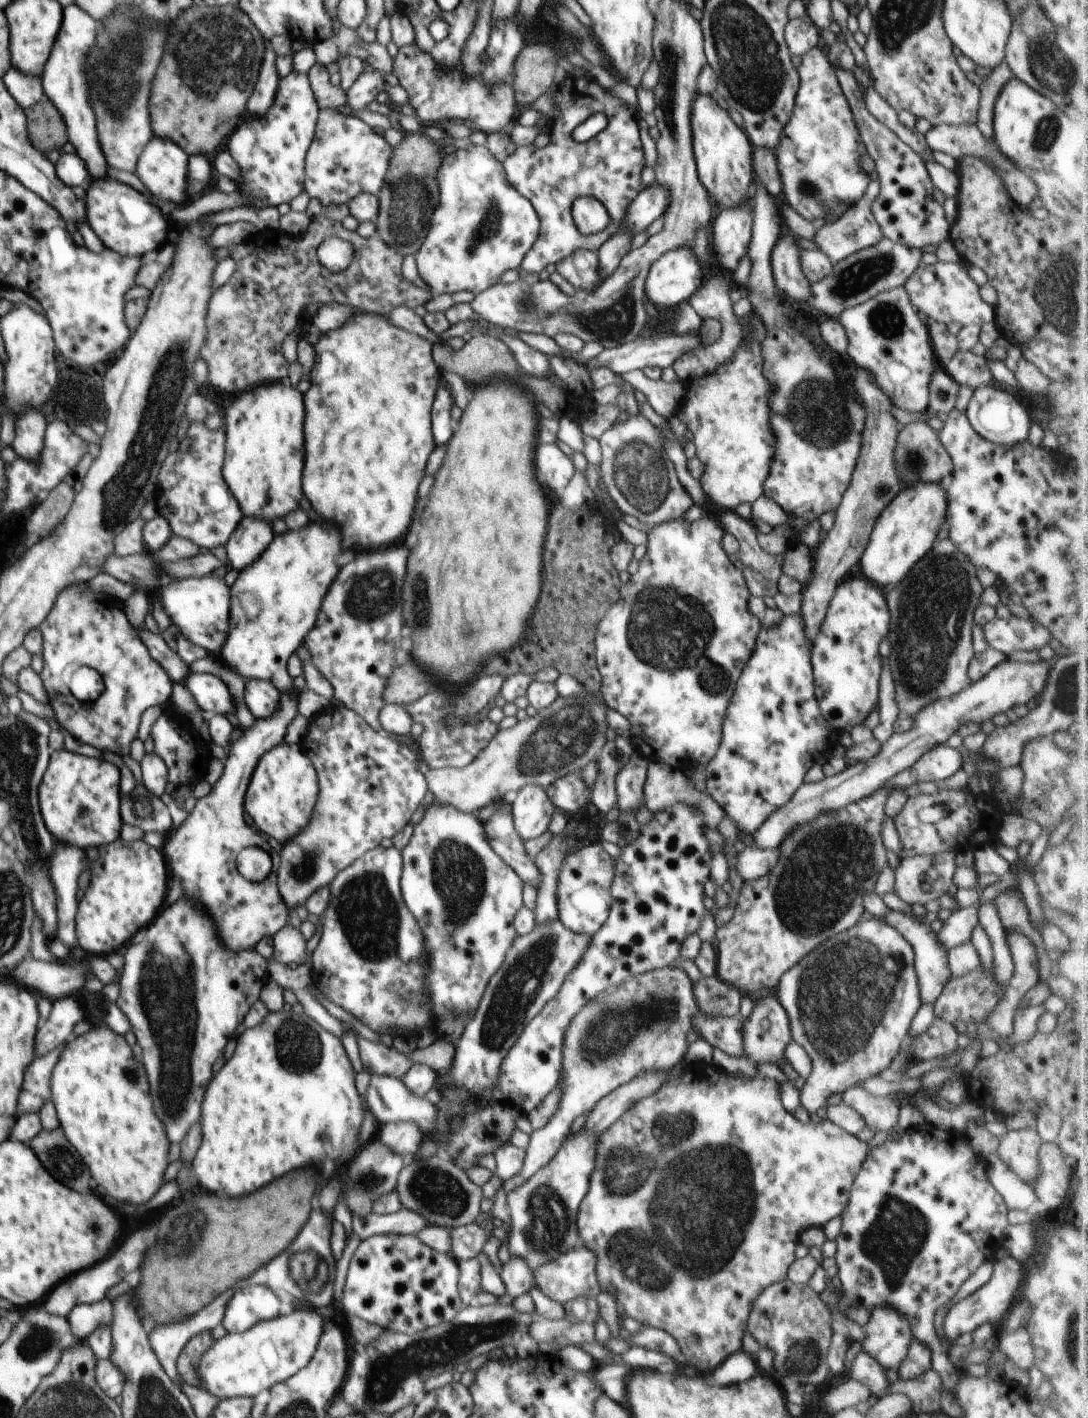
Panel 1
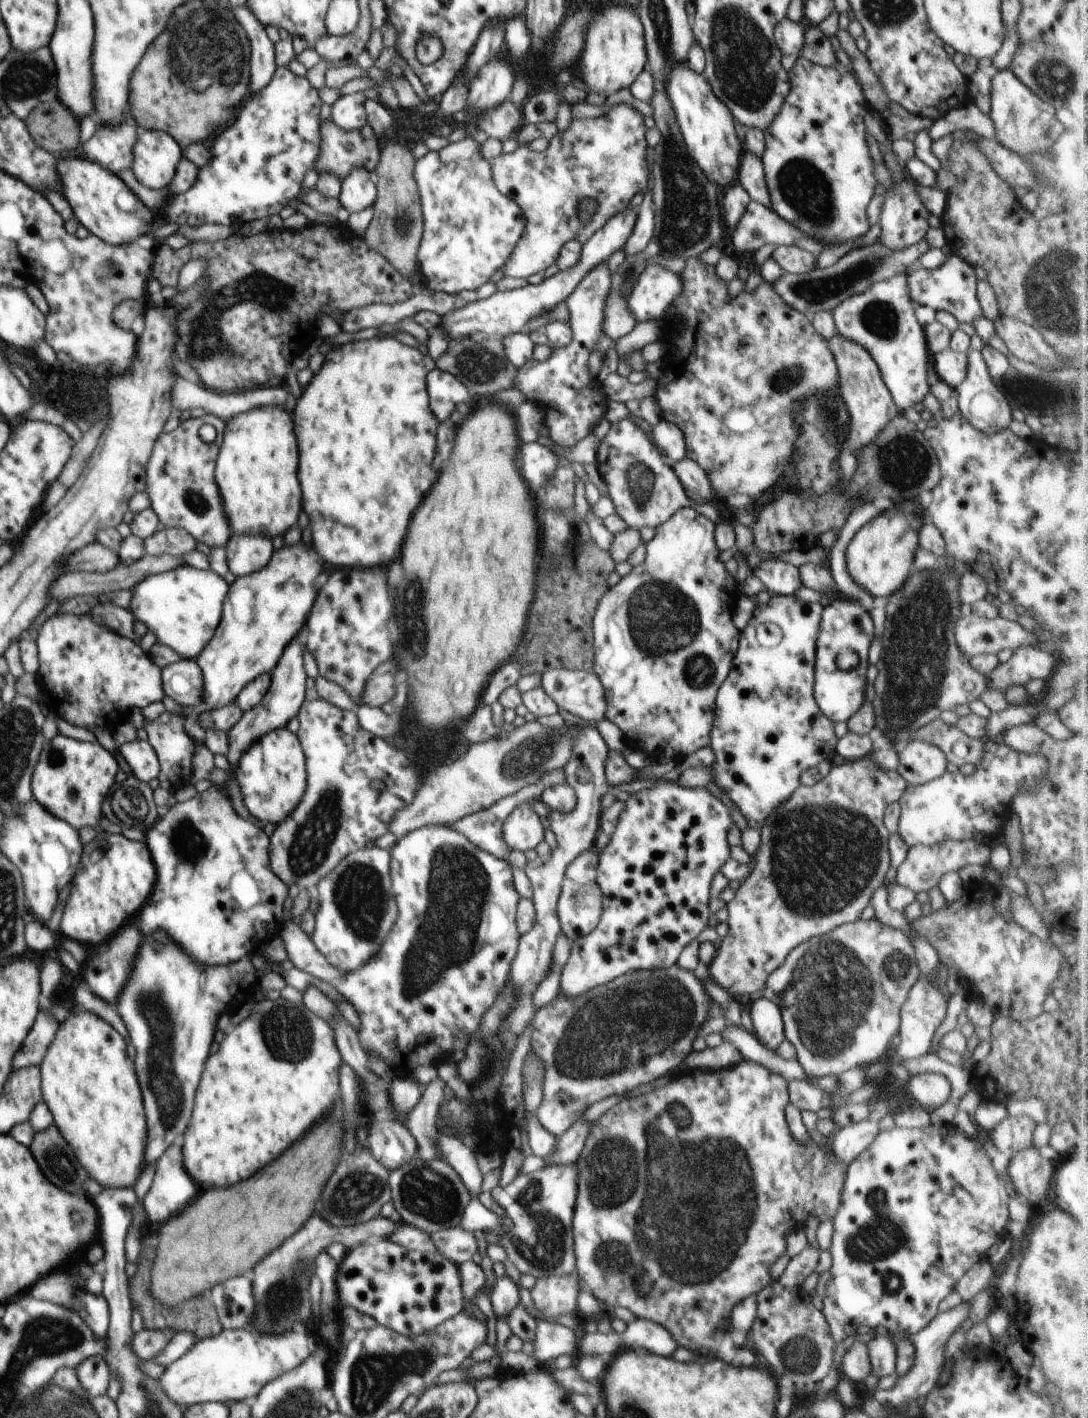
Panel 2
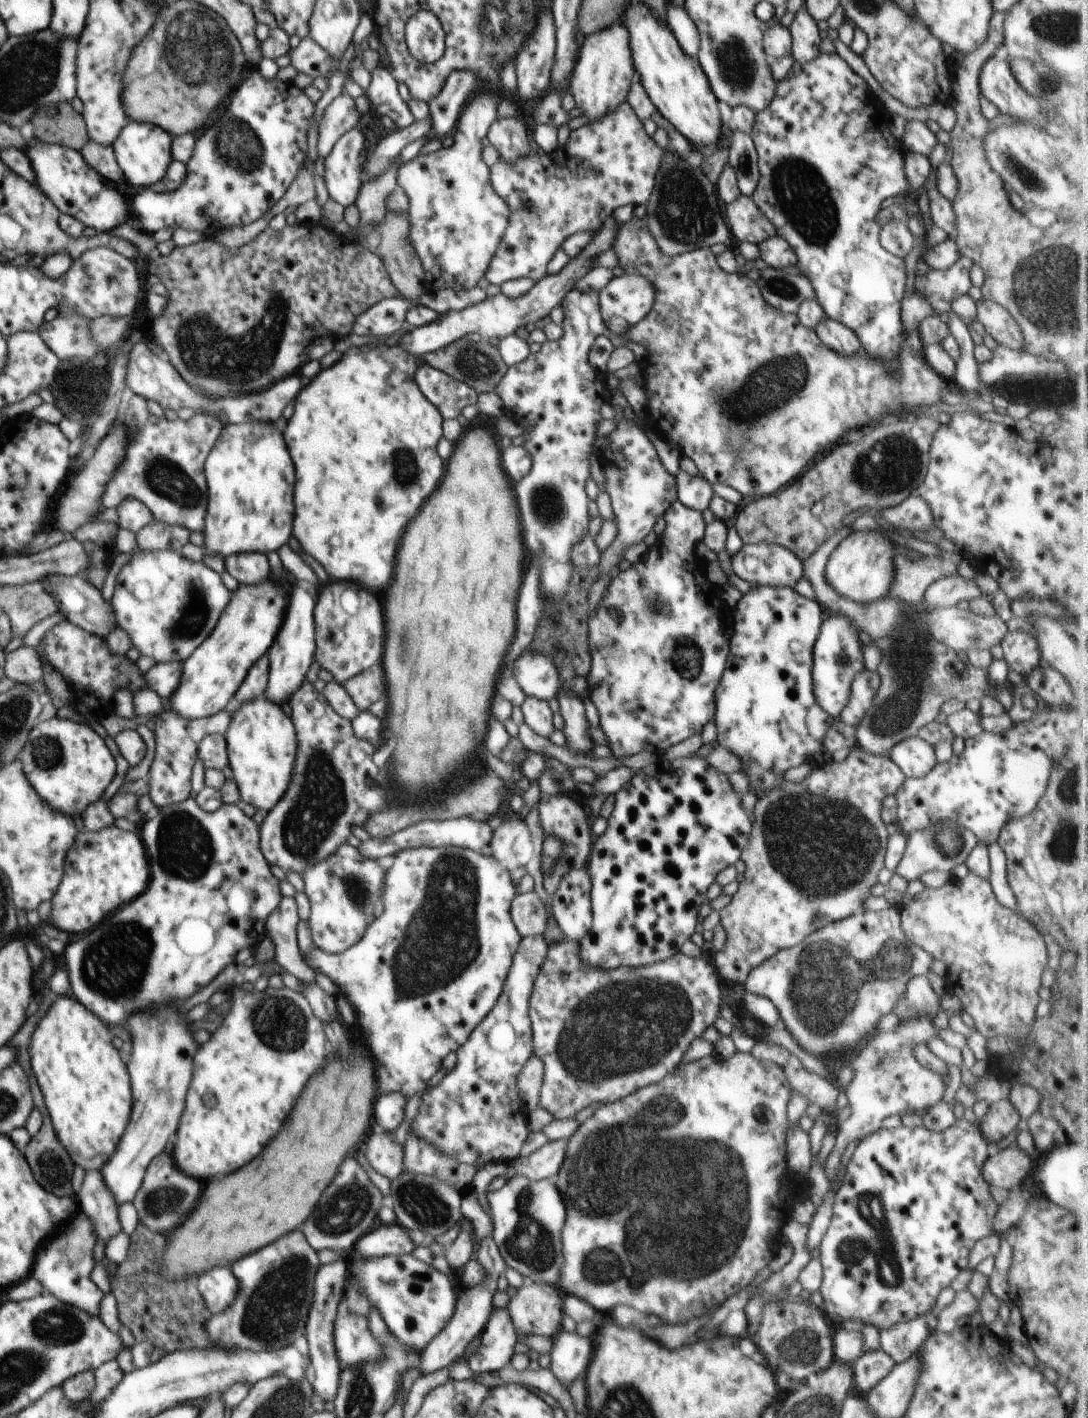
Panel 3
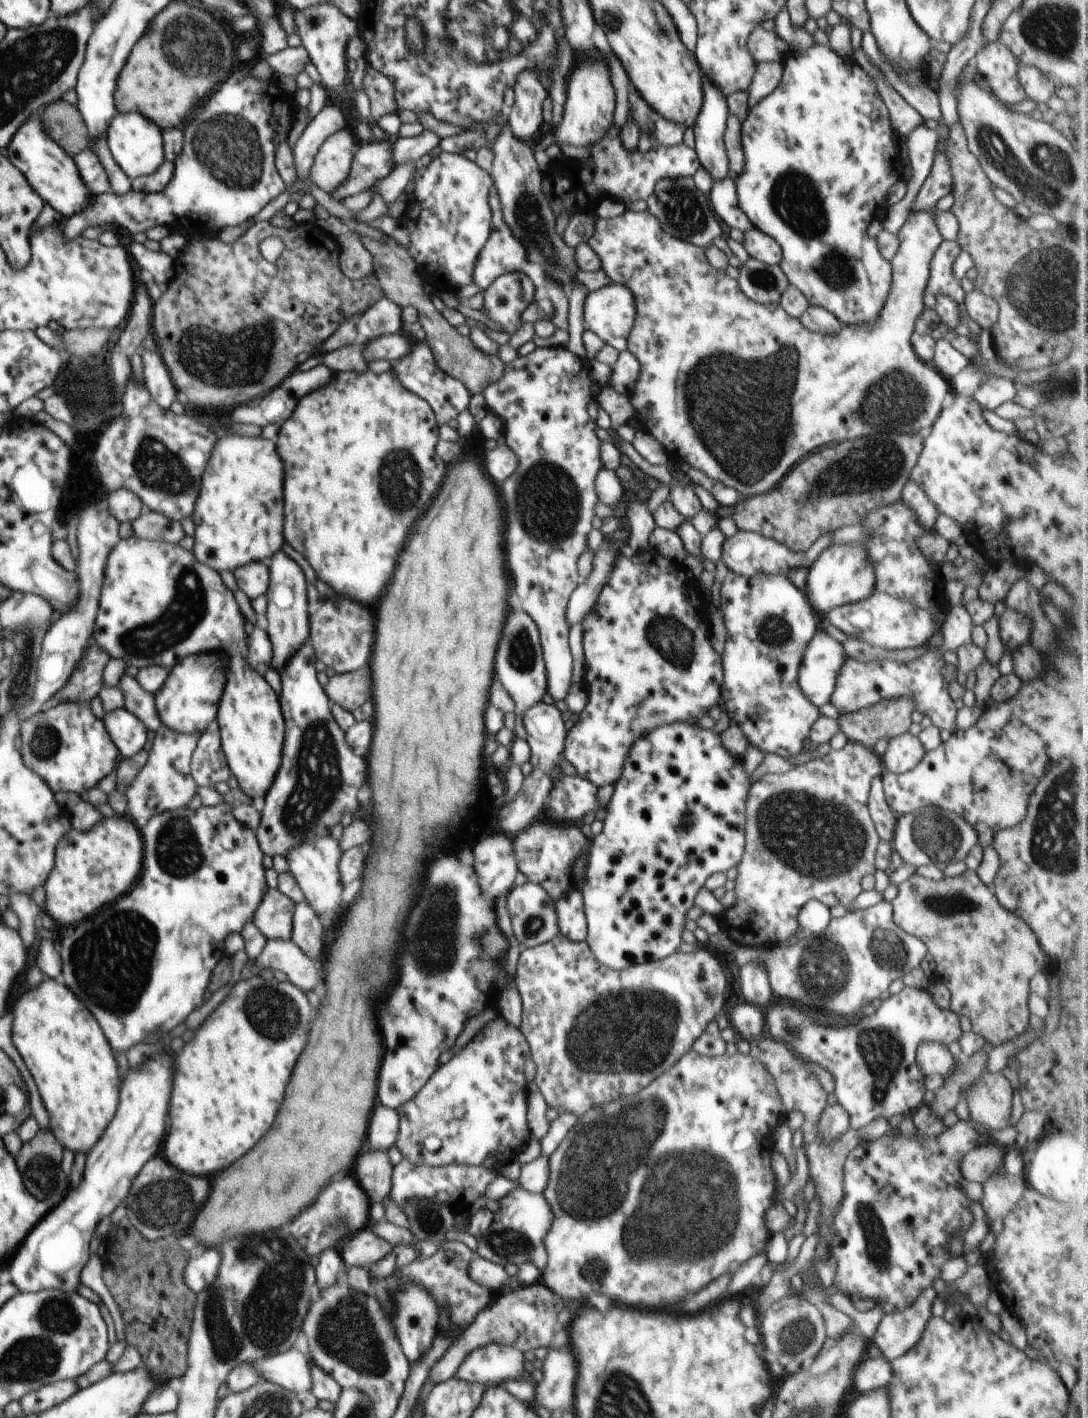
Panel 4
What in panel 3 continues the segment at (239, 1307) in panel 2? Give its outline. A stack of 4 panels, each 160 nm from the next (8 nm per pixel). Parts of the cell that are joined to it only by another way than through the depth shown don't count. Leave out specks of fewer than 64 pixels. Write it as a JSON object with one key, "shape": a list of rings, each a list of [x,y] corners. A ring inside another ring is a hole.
{"shape":[[[228,1268],[200,1272],[196,1278],[198,1292],[212,1315],[228,1310],[238,1294],[238,1280]]]}

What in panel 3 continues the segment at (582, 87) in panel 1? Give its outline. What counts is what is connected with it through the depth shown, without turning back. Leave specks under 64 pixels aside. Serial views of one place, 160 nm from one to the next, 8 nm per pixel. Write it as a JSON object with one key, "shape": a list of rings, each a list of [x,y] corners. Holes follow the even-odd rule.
{"shape":[[[628,102],[620,104],[617,110],[574,130],[568,142],[546,154],[531,151],[514,164],[500,160],[489,168],[491,186],[508,206],[508,225],[490,266],[486,270],[485,284],[501,286],[516,278],[541,280],[547,276],[546,267],[552,261],[564,240],[576,232],[592,232],[612,219],[618,206],[632,204],[647,205],[654,191],[656,174],[664,162],[666,149],[660,148],[644,130],[643,122],[634,114]]]}

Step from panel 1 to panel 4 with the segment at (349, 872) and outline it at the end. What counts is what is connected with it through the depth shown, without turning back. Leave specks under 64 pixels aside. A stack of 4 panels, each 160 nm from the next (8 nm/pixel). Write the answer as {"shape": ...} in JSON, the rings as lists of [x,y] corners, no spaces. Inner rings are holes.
{"shape":[[[331,835],[302,843],[294,847],[286,856],[289,872],[296,879],[300,890],[305,896],[304,902],[308,903],[315,913],[321,918],[324,912],[332,912],[330,922],[334,924],[342,912],[342,882],[340,882],[339,862],[343,850],[339,842]]]}

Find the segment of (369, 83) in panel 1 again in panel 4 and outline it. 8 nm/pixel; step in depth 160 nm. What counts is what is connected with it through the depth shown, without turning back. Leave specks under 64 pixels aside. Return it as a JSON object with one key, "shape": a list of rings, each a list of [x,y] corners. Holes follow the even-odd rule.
{"shape":[[[328,101],[326,106],[306,125],[300,138],[296,141],[293,155],[296,172],[299,176],[296,186],[308,182],[316,153],[324,141],[340,129],[346,128],[346,121],[342,109],[336,103]]]}

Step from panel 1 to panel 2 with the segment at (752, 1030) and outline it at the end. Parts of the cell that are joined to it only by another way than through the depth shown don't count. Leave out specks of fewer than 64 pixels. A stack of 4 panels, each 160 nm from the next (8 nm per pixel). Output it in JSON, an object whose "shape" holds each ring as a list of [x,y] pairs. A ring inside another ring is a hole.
{"shape":[[[762,997],[752,1004],[750,1014],[755,1038],[768,1050],[777,1050],[785,1040],[780,1008],[774,1002]]]}

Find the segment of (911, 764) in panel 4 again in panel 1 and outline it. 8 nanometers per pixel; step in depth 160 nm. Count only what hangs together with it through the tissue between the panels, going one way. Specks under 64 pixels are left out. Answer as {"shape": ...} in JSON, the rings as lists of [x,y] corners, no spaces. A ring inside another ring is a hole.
{"shape":[[[943,743],[924,752],[912,766],[890,778],[883,787],[906,787],[918,782],[943,784],[945,779],[953,776],[960,769],[962,769],[960,749],[950,748]]]}

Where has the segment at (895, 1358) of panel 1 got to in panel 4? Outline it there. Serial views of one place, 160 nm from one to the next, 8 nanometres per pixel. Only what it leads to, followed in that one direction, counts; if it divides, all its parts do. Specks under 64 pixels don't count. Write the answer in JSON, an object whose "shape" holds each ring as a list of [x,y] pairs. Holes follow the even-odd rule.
{"shape":[[[866,1356],[860,1361],[860,1364],[857,1364],[857,1367],[853,1372],[853,1385],[862,1393],[876,1390],[880,1387],[888,1386],[893,1375],[893,1370],[891,1367],[890,1361],[884,1357],[880,1356],[877,1358],[869,1358]]]}

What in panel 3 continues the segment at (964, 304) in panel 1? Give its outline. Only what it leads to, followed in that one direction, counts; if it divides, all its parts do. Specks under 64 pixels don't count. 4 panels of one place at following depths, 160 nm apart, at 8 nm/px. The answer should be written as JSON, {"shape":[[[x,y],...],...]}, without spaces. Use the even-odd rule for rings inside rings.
{"shape":[[[961,255],[961,258],[946,270],[930,269],[930,272],[926,272],[926,276],[915,281],[915,290],[919,290],[924,297],[932,296],[935,291],[939,291],[943,300],[950,303],[960,296],[968,295],[973,286],[969,276],[973,266],[970,258]]]}

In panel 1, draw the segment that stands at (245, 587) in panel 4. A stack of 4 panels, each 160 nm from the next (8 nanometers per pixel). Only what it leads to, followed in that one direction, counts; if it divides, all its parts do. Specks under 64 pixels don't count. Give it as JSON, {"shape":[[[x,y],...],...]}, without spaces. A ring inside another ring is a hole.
{"shape":[[[243,517],[225,545],[228,567],[242,572],[266,552],[275,536],[271,523]]]}

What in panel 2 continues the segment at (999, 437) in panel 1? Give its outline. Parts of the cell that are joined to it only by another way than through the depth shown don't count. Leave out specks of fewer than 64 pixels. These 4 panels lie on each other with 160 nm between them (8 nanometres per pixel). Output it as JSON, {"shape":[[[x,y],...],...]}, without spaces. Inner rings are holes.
{"shape":[[[969,348],[968,353],[968,370],[966,378],[956,386],[958,396],[958,408],[961,416],[964,416],[976,430],[982,430],[986,434],[998,434],[998,430],[1009,428],[1012,424],[1012,408],[1008,404],[1004,394],[998,390],[988,374],[986,362],[982,358],[981,352]]]}

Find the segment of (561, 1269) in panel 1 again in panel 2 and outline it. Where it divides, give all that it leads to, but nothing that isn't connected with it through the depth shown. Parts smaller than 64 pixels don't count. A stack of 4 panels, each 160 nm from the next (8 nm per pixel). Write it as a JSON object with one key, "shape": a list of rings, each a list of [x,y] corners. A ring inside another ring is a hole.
{"shape":[[[577,1275],[544,1276],[537,1279],[529,1291],[535,1307],[545,1316],[544,1320],[556,1320],[562,1315],[575,1315],[577,1299],[581,1290],[581,1282]]]}

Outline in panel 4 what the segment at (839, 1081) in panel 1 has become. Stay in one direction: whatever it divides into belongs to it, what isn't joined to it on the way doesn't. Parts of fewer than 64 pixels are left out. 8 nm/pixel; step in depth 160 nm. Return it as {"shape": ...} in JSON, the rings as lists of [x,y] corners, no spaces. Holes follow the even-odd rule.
{"shape":[[[885,900],[865,909],[857,909],[841,918],[831,918],[824,933],[802,939],[799,946],[789,952],[767,954],[764,948],[739,946],[734,942],[730,950],[738,966],[756,963],[759,967],[766,968],[774,996],[792,1000],[810,1010],[820,1010],[824,1014],[832,1012],[838,1014],[840,1018],[854,1016],[864,1004],[871,1003],[874,998],[883,999],[888,995],[888,986],[894,980],[902,980],[904,974],[916,970],[928,953],[926,945],[919,938],[908,934],[893,921],[891,900]]]}

